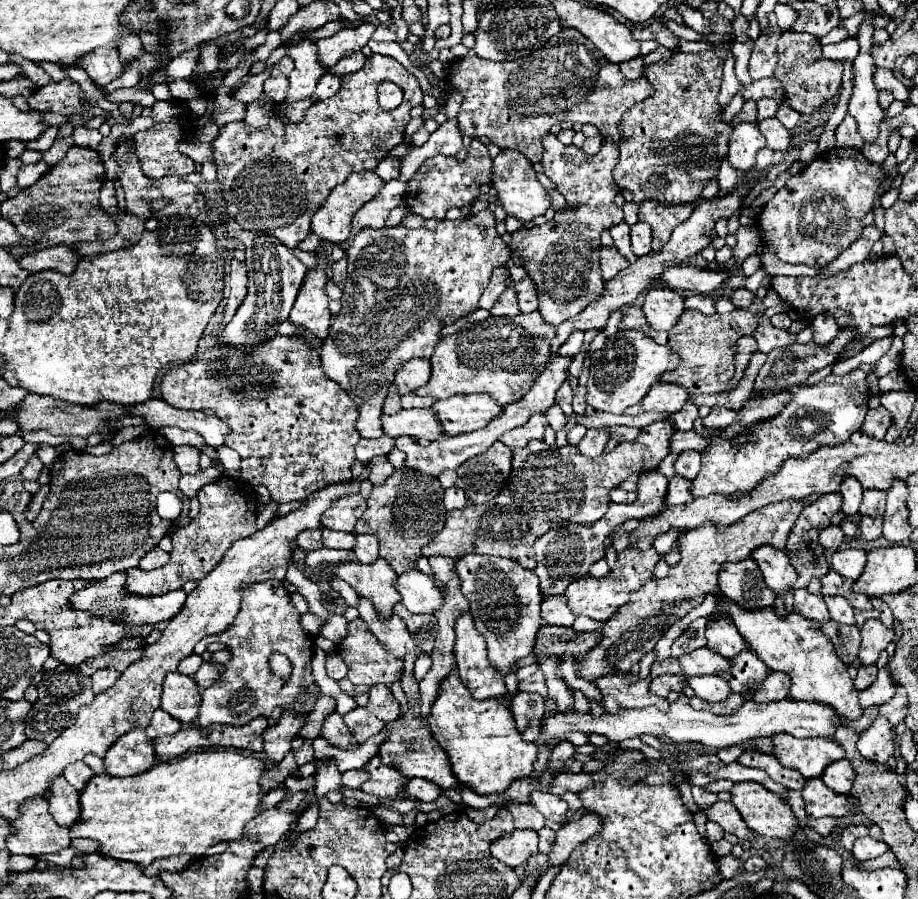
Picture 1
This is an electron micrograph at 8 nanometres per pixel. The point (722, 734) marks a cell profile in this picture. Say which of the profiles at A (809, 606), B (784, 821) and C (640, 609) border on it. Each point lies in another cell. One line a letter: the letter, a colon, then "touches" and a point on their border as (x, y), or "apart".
A: apart
B: apart
C: apart

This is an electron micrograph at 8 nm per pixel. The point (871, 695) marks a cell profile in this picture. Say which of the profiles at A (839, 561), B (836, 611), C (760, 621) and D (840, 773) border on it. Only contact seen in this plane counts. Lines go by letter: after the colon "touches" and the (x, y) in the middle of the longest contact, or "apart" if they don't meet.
A: apart
B: apart
C: touches (859, 701)
D: apart

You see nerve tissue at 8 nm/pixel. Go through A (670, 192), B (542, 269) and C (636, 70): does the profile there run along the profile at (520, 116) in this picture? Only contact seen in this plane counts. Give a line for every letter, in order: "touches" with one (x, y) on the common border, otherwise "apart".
A: touches (635, 105)
B: touches (542, 146)
C: touches (626, 76)

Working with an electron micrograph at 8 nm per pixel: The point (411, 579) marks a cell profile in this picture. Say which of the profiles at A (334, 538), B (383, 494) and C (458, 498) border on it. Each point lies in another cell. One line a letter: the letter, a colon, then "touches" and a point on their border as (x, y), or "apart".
A: apart
B: touches (405, 567)
C: apart

